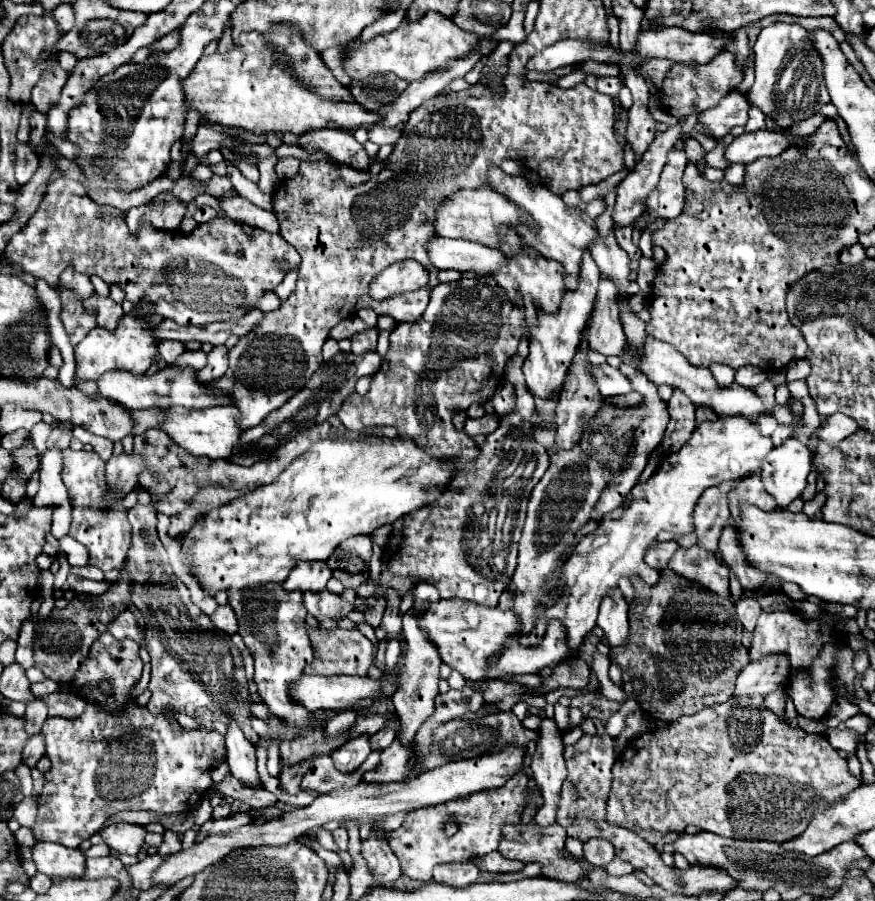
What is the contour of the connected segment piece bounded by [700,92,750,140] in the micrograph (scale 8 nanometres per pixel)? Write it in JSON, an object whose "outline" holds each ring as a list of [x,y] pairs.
{"outline":[[[730,92],[722,102],[706,112],[702,112],[700,122],[708,128],[710,136],[720,140],[728,134],[732,126],[744,126],[748,120],[748,104],[740,92]]]}

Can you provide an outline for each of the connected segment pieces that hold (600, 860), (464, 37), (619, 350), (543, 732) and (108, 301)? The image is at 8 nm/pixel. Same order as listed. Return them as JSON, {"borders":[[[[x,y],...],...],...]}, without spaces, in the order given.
{"borders":[[[[590,838],[584,842],[584,858],[594,866],[606,866],[614,858],[614,846],[602,838]]],[[[426,12],[418,22],[402,22],[396,30],[376,36],[372,42],[364,44],[352,40],[346,46],[344,70],[352,80],[362,80],[370,74],[396,74],[400,80],[414,82],[426,78],[426,74],[450,68],[452,60],[466,58],[478,46],[478,36],[454,26],[454,22],[438,12]]],[[[604,276],[600,278],[600,288],[594,304],[592,324],[588,332],[590,350],[604,356],[622,356],[626,348],[626,336],[620,322],[620,308],[616,304],[618,290]]],[[[544,718],[540,728],[540,740],[536,744],[536,754],[530,764],[534,772],[536,786],[542,796],[542,806],[534,816],[536,826],[546,828],[556,824],[556,812],[560,802],[560,788],[566,780],[566,766],[564,766],[564,746],[562,746],[562,734],[556,728],[554,720]]],[[[94,294],[94,298],[90,298],[90,302],[82,302],[82,304],[86,306],[86,310],[94,310],[98,326],[102,326],[106,330],[114,330],[120,316],[124,314],[120,304],[116,304],[112,298],[100,296],[100,294]]]]}

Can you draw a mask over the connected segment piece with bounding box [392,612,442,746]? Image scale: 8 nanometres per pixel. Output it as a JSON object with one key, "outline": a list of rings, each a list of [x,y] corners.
{"outline":[[[404,614],[402,616],[404,620],[404,638],[408,642],[408,652],[404,656],[406,660],[406,666],[404,666],[404,672],[402,672],[402,678],[400,678],[400,688],[398,692],[392,696],[392,702],[396,706],[396,714],[400,718],[400,734],[396,736],[398,740],[402,740],[404,746],[410,746],[412,740],[414,740],[414,734],[418,732],[418,726],[422,726],[422,722],[426,718],[430,718],[430,714],[434,714],[434,698],[438,694],[438,680],[440,680],[440,656],[438,656],[438,650],[430,644],[430,640],[426,638],[426,634],[418,628],[416,620],[414,620],[414,614]]]}

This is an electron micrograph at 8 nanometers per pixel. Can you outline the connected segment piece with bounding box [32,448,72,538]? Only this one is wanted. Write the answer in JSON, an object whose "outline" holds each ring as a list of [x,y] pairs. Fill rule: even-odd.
{"outline":[[[48,448],[44,452],[44,456],[40,460],[40,490],[32,498],[32,506],[36,506],[36,508],[50,506],[50,510],[54,510],[54,514],[52,514],[52,530],[50,530],[54,534],[54,538],[62,538],[62,536],[68,534],[68,530],[70,530],[70,512],[72,512],[66,486],[62,484],[62,478],[60,478],[60,472],[62,472],[62,454],[64,452],[60,448]]]}

